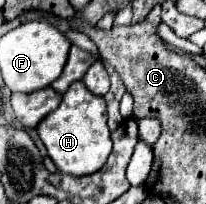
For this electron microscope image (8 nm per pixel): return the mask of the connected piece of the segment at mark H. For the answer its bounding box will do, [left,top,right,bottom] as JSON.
[37,81,111,175]

